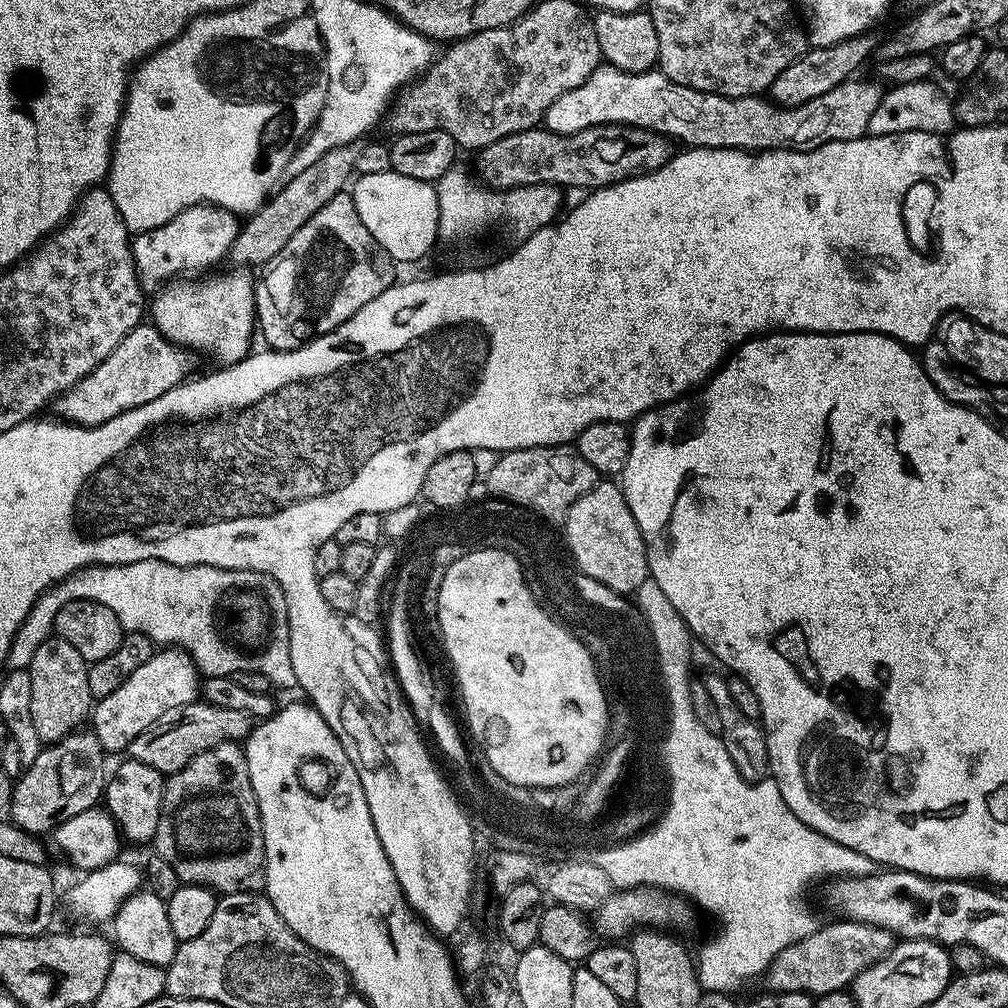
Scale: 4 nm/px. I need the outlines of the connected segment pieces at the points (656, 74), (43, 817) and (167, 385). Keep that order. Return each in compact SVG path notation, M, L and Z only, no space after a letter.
M601 66L593 70L582 86L562 94L562 98L558 98L558 102L546 110L542 124L558 134L574 134L599 124L629 124L662 134L673 142L681 140L684 143L681 145L693 148L740 148L744 152L770 152L786 148L793 152L808 152L830 142L856 140L867 133L870 118L884 96L885 89L879 83L871 84L868 80L860 79L853 78L845 84L834 86L834 90L810 98L802 105L779 107L763 95L719 96L716 92L699 92L666 78L659 70L623 72L611 66Z
M77 730L69 736L41 747L38 758L21 771L12 790L12 804L8 807L7 815L11 823L17 824L22 830L33 834L40 832L51 833L62 822L74 818L74 814L82 814L82 810L90 810L101 803L106 783L104 772L104 747L98 742L95 732L91 730Z
M141 322L134 330L130 330L130 334L126 334L126 338L122 338L122 342L118 342L118 346L114 346L114 350L95 370L86 374L86 378L82 378L73 388L67 388L62 395L56 397L55 415L61 421L79 424L85 428L94 428L98 424L110 422L110 418L118 418L118 414L126 410L134 410L146 402L154 402L154 398L183 384L189 375L188 356L189 353L185 349L167 340L151 323Z

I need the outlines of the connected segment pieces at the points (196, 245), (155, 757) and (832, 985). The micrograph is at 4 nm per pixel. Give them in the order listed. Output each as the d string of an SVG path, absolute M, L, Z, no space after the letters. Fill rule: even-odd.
M195 204L154 230L135 233L131 237L132 257L141 288L159 289L165 282L195 273L192 272L195 268L208 268L223 256L225 259L241 227L242 220L237 213L217 204Z
M193 702L187 705L187 712L185 720L165 723L155 730L138 734L138 738L134 738L132 745L126 749L127 755L138 762L146 762L146 766L154 766L154 770L171 774L182 770L195 756L214 746L243 741L254 727L253 717L242 710L226 710L207 702Z
M857 920L835 921L812 933L803 935L795 943L784 947L765 972L764 982L773 992L802 993L825 996L830 992L845 991L855 976L862 974L874 962L887 956L894 943L892 933L878 926L863 924Z

